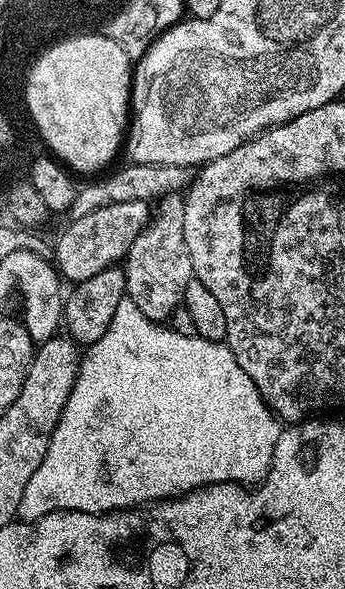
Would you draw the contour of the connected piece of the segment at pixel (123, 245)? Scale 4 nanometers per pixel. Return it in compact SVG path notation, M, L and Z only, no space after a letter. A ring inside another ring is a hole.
M131 201L130 203L112 203L106 207L92 211L87 217L70 222L70 227L62 233L53 256L55 266L62 280L71 281L76 285L93 277L95 273L103 272L110 266L122 262L135 237L140 235L151 222L149 203Z

